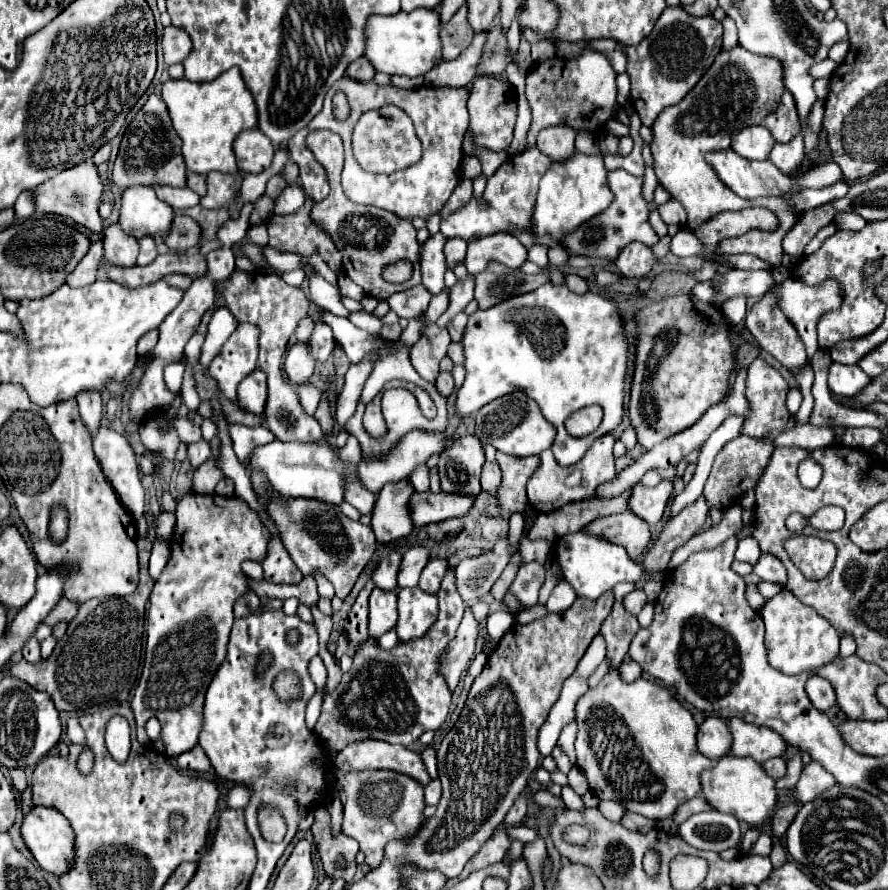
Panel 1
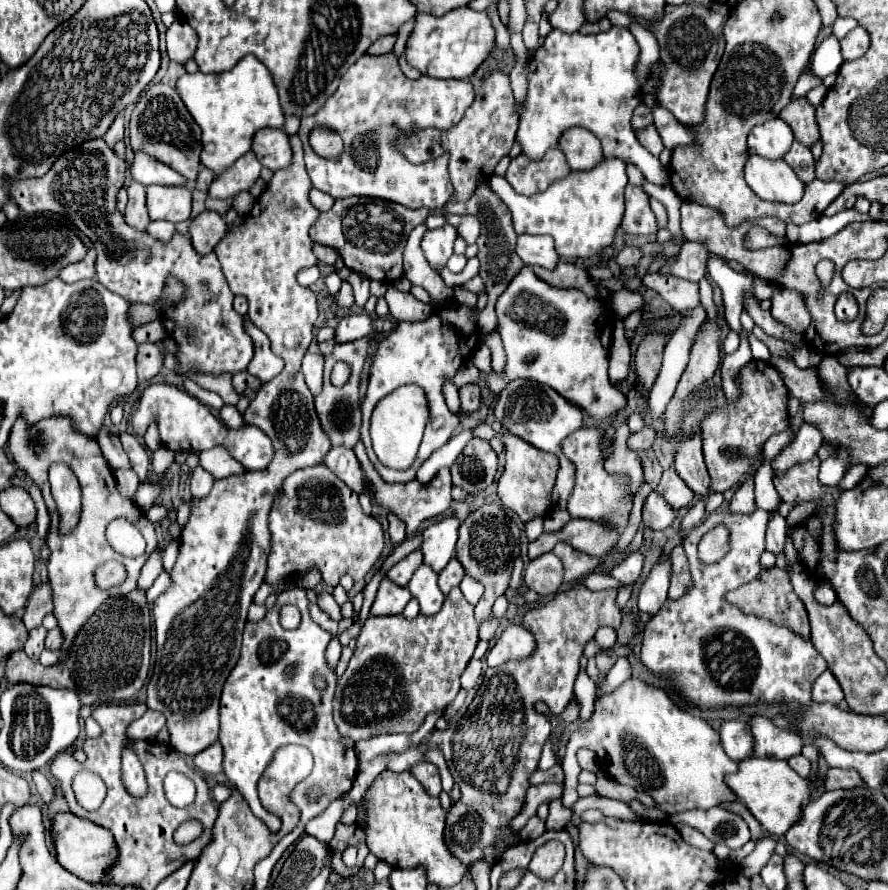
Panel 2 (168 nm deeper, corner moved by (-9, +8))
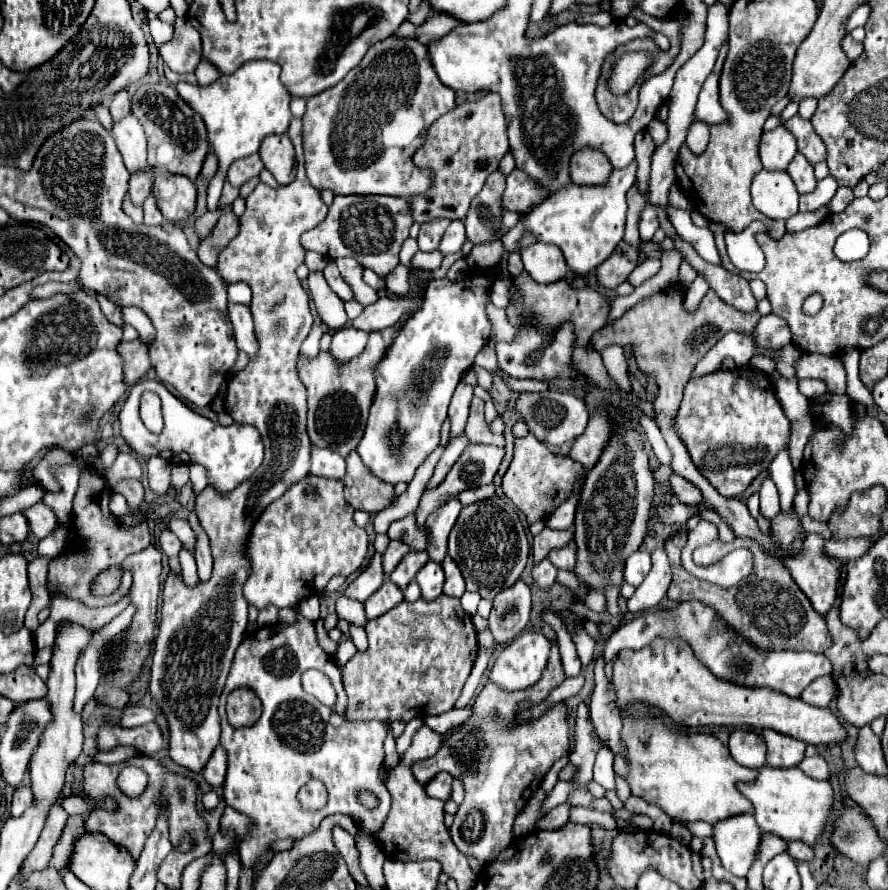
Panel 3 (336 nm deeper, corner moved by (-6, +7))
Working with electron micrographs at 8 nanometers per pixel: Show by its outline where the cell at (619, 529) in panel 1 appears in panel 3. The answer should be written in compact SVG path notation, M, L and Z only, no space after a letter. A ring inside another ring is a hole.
M543 528L543 532L537 534L535 536L535 542L533 542L535 562L541 562L543 558L547 558L549 550L563 548L569 542L573 542L573 530L551 530L551 528Z

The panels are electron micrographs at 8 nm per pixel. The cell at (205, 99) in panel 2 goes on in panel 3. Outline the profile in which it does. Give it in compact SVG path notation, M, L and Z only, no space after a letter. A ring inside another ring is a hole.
M249 60L237 72L221 76L207 86L193 86L189 82L179 82L179 96L203 118L207 126L207 142L211 152L217 156L219 168L207 188L207 208L219 208L219 196L225 184L229 166L243 156L251 156L259 150L259 144L269 134L283 134L289 126L291 112L285 86L279 80L279 66L269 60Z

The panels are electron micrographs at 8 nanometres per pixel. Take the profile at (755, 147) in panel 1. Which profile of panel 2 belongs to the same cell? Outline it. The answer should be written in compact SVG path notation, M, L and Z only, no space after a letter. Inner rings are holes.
M770 119L762 125L756 125L748 135L750 153L758 153L766 159L782 159L794 141L792 129L780 119Z

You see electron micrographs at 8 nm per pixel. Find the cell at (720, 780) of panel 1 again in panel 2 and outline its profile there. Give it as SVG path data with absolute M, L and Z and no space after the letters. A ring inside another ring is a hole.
M748 757L740 761L740 769L734 775L726 775L726 785L738 793L738 799L760 821L760 825L774 837L782 837L802 817L802 807L810 801L812 781L800 777L786 761Z

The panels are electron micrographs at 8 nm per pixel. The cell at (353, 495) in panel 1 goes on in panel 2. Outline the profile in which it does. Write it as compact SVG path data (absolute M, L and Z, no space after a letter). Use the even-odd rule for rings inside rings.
M332 447L324 457L324 465L336 477L340 477L354 493L358 493L358 495L366 493L366 479L364 479L364 473L362 473L360 463L352 449Z

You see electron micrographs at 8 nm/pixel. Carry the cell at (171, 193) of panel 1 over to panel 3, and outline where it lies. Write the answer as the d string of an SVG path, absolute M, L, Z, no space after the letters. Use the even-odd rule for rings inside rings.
M127 116L121 122L115 122L113 136L131 174L151 170L147 164L147 138L143 134L143 126L139 126L139 120L135 116Z

